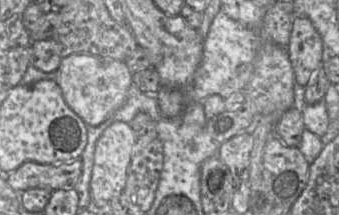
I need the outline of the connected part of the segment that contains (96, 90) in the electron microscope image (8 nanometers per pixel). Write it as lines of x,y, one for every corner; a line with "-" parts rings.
71,54
62,58
58,68
58,85
67,105
87,124
98,126
118,110
126,101
128,89
133,84
132,75
125,61
105,59
89,54

